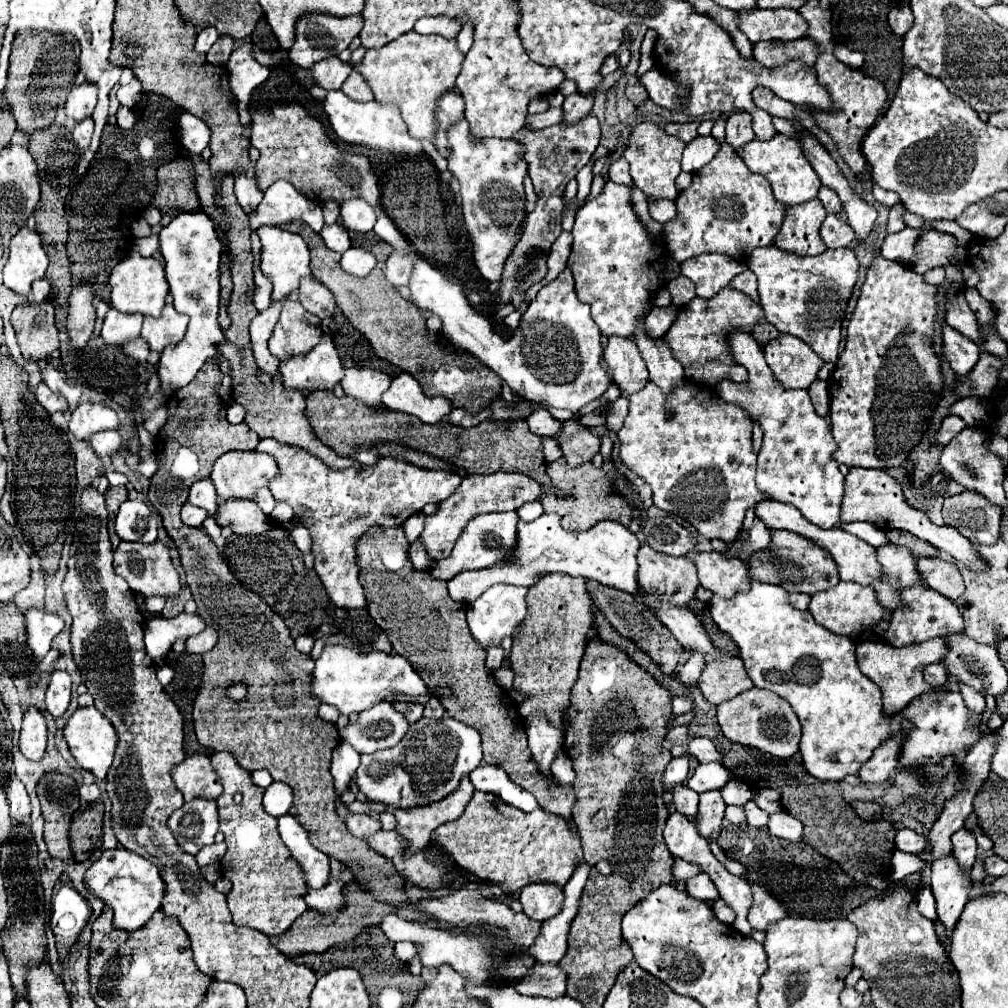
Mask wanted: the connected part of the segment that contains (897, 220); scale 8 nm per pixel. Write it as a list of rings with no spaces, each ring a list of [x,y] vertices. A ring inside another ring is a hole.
[[[901,206],[891,208],[889,224],[887,224],[887,232],[899,232],[899,230],[903,230],[903,228],[905,228],[905,222],[901,220],[901,214],[903,214],[903,208],[901,208]]]

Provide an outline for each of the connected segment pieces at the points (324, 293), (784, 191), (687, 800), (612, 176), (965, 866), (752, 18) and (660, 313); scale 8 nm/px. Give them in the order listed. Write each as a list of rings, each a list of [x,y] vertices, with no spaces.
[[[305,278],[301,280],[299,286],[299,302],[301,306],[305,306],[305,310],[317,318],[331,318],[333,310],[335,310],[335,300],[333,294],[329,292],[329,288],[325,288],[325,284],[321,284],[315,278]]]
[[[775,134],[771,140],[753,140],[749,144],[745,144],[741,148],[741,158],[745,160],[745,164],[749,166],[751,172],[761,174],[767,178],[767,182],[773,188],[775,198],[785,204],[785,206],[795,206],[795,204],[803,204],[807,200],[817,198],[817,192],[821,188],[821,180],[815,174],[815,170],[811,168],[811,162],[805,158],[803,146],[801,142],[797,142],[795,138],[783,136],[783,134]]]
[[[677,784],[673,788],[673,802],[677,812],[685,814],[689,820],[697,820],[697,808],[699,808],[699,794],[689,790],[685,784]]]
[[[619,158],[609,166],[609,180],[613,180],[615,184],[633,186],[631,176],[629,176],[629,162],[625,158]]]
[[[961,828],[951,836],[951,842],[953,842],[953,856],[957,858],[961,870],[965,874],[969,874],[969,870],[975,864],[975,854],[977,854],[977,844],[975,844],[973,832],[969,832],[967,828]]]
[[[751,8],[749,12],[737,12],[737,26],[751,40],[797,40],[807,36],[807,22],[797,10],[777,8],[761,10]]]
[[[669,304],[665,308],[653,308],[649,312],[649,316],[645,318],[645,330],[651,338],[661,338],[667,328],[673,324],[673,320],[677,318],[677,312],[679,312],[679,306],[675,304]]]

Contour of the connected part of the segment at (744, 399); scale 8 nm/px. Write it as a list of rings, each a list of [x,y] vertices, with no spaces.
[[[731,330],[727,334],[727,346],[729,346],[735,362],[743,364],[749,370],[749,382],[737,384],[737,382],[723,380],[719,396],[723,400],[739,404],[743,410],[747,410],[751,414],[751,418],[761,424],[763,434],[765,434],[763,448],[759,452],[759,462],[757,462],[757,488],[761,492],[767,492],[771,500],[793,504],[809,522],[817,524],[819,528],[835,528],[839,524],[839,506],[843,500],[843,474],[839,472],[837,462],[833,462],[833,452],[835,452],[837,444],[831,436],[827,422],[815,412],[807,390],[787,392],[777,384],[777,380],[773,380],[773,372],[769,370],[769,366],[765,364],[765,358],[763,358],[763,348],[757,344],[757,340],[749,332]]]

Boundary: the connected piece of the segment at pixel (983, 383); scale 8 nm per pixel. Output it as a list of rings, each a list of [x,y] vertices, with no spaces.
[[[981,352],[979,362],[973,366],[973,370],[959,378],[953,392],[959,398],[967,398],[967,396],[975,396],[975,398],[987,398],[987,394],[991,394],[991,390],[997,386],[999,382],[999,368],[1001,368],[1001,360]]]

